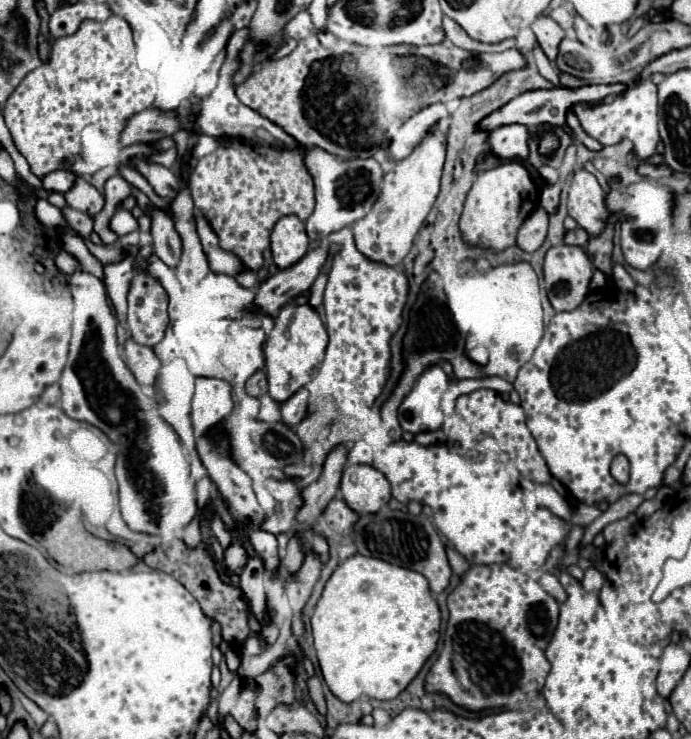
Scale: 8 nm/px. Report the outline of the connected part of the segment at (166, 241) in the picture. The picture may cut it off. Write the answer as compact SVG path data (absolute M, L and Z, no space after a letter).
M150 206L146 214L152 218L150 234L154 238L154 252L156 256L168 264L176 266L180 260L180 236L176 236L176 230L172 228L172 218L168 212Z

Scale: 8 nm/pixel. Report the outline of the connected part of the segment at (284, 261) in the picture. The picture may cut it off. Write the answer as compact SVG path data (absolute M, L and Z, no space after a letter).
M290 214L282 216L272 230L272 256L278 268L296 264L308 252L308 236L304 222Z

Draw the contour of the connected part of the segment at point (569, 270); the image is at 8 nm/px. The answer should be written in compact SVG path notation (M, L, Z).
M570 244L552 246L546 252L546 260L544 260L544 284L546 284L548 300L554 306L554 310L556 312L574 310L586 298L592 274L594 274L594 266L584 248L570 246Z

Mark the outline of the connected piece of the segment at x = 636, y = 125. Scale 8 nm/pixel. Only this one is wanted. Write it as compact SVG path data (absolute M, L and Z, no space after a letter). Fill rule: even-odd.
M644 78L638 86L628 88L626 92L618 94L614 98L614 102L604 104L604 102L596 102L596 104L576 104L574 106L582 128L596 138L602 146L610 146L610 144L618 144L620 140L628 138L634 144L634 150L640 152L640 160L648 160L650 156L656 154L656 144L660 142L658 136L658 102L656 102L656 84L652 84L648 78Z

